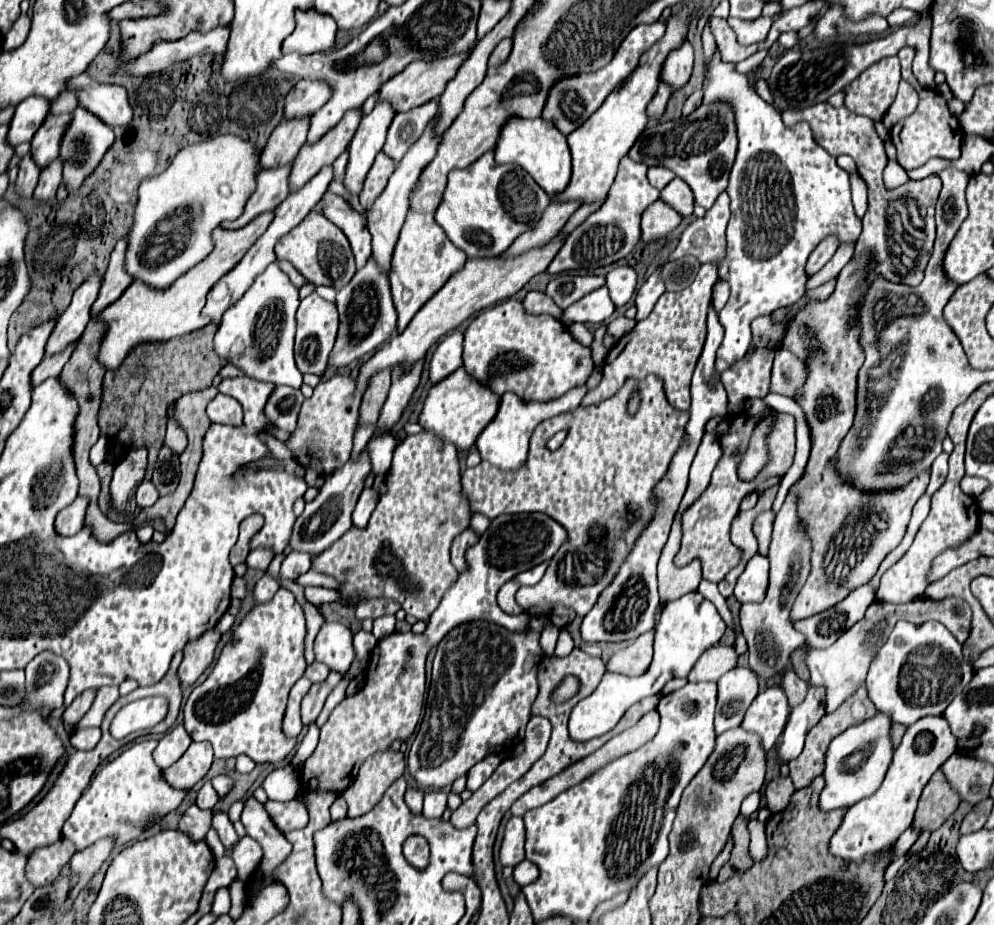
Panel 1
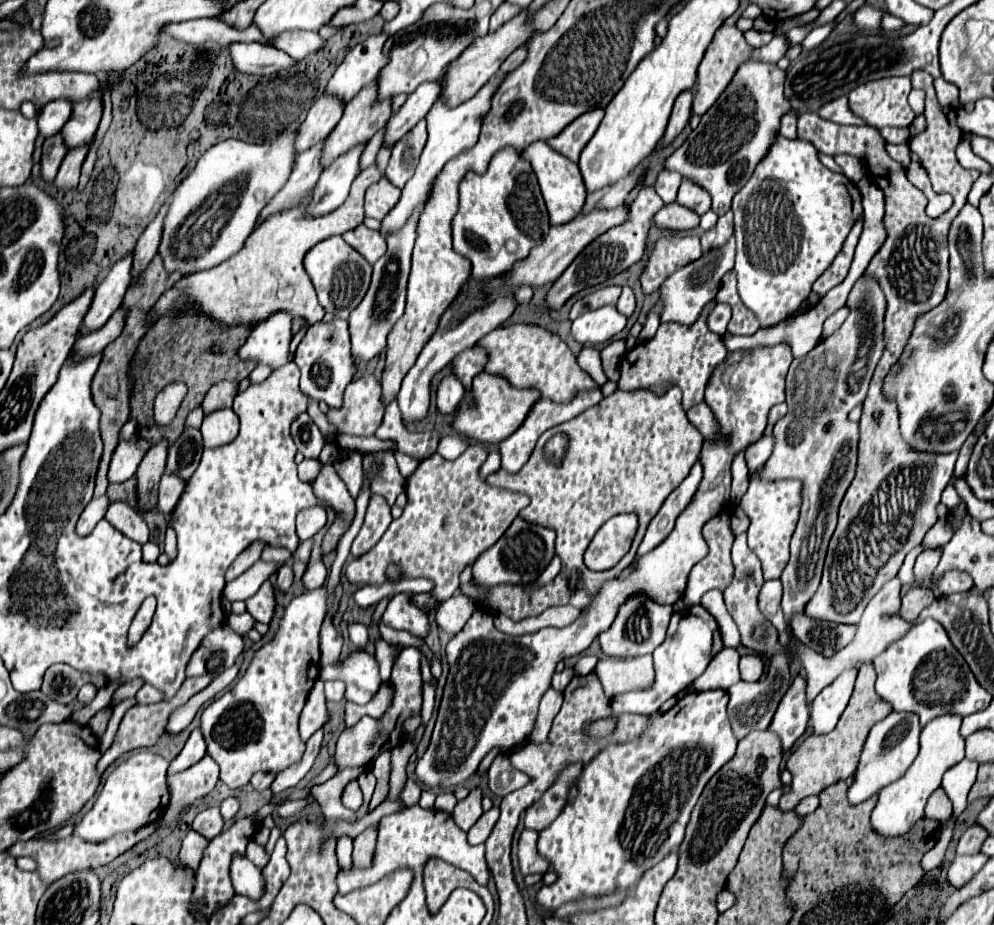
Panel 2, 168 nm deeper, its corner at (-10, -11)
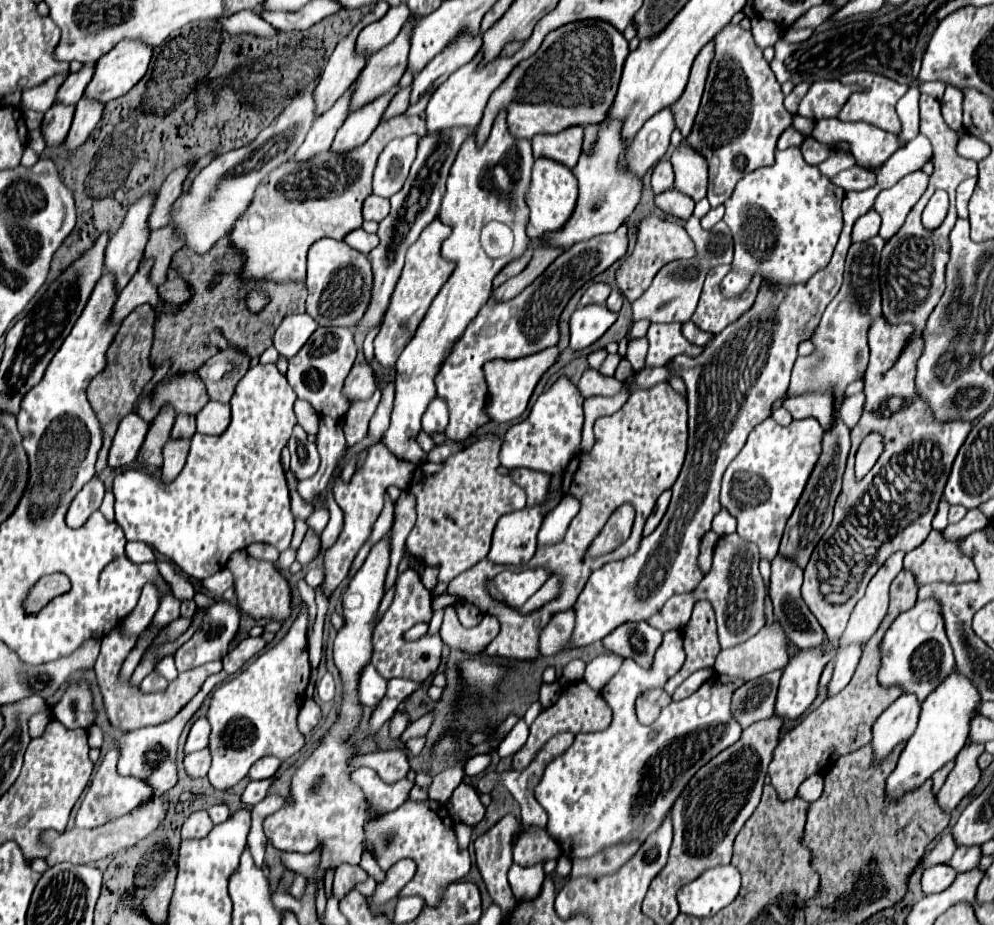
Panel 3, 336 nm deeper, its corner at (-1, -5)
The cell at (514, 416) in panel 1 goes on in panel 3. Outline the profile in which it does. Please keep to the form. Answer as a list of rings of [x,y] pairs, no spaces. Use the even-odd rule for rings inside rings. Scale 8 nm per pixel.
[[[561,377],[549,391],[545,391],[535,401],[529,417],[507,431],[499,453],[501,465],[507,469],[559,473],[567,467],[571,455],[579,451],[581,429],[583,429],[583,397],[567,377]]]

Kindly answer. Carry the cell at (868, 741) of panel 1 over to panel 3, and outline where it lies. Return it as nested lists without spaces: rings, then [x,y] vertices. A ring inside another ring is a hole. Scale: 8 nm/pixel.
[[[903,693],[873,725],[873,753],[875,761],[879,763],[885,759],[893,747],[901,741],[907,741],[915,727],[921,713],[921,703],[913,693]]]

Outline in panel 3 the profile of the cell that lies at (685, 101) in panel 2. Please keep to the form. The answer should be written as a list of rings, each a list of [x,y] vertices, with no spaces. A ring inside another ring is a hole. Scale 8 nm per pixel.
[[[669,109],[653,115],[635,135],[625,157],[625,165],[631,167],[637,177],[643,177],[665,155],[673,129],[675,121]]]

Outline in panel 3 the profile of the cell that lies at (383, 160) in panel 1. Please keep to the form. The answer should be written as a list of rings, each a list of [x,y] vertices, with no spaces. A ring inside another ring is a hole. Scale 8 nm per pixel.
[[[371,195],[365,199],[365,205],[363,205],[363,217],[367,221],[383,221],[389,213],[389,199],[383,199],[383,197],[377,197],[377,195]]]

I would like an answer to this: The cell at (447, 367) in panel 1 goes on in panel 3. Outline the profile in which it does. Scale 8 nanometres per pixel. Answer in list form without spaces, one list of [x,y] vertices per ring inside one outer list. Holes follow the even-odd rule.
[[[435,397],[427,409],[427,413],[423,415],[423,431],[427,435],[433,433],[443,433],[449,421],[449,411],[447,411],[447,403],[441,397]]]

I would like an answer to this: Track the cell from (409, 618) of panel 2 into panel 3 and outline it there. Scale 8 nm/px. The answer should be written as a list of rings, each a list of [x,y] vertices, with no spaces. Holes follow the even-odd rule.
[[[407,569],[407,571],[399,573],[397,583],[395,583],[393,603],[385,611],[385,615],[379,621],[379,625],[375,627],[375,635],[373,635],[375,651],[373,651],[371,663],[385,679],[407,677],[413,681],[425,681],[429,675],[433,675],[437,671],[443,651],[443,641],[439,633],[434,635],[426,633],[419,641],[411,641],[411,643],[403,639],[403,633],[407,629],[411,629],[419,621],[429,621],[429,617],[431,617],[429,591],[423,587],[419,573],[415,569]]]

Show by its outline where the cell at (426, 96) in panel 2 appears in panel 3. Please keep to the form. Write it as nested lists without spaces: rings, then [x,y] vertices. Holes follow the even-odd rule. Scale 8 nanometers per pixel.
[[[481,35],[479,37],[461,37],[461,41],[455,41],[451,49],[443,49],[439,57],[433,57],[429,65],[415,75],[413,79],[413,91],[411,91],[411,103],[415,103],[419,97],[435,91],[447,77],[463,67],[467,61],[471,61],[479,53]]]

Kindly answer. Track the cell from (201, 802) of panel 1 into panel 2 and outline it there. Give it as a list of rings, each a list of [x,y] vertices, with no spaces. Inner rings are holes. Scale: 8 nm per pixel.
[[[208,807],[208,809],[204,809],[196,815],[196,819],[192,823],[192,829],[212,839],[222,831],[222,825],[224,825],[224,819],[220,815],[220,809],[218,807]]]

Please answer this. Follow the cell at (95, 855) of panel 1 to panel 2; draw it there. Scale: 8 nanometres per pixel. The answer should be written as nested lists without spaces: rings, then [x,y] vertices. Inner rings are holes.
[[[208,755],[200,759],[192,769],[186,769],[176,775],[168,775],[168,787],[170,787],[170,803],[164,811],[162,821],[156,825],[156,831],[168,829],[172,823],[176,823],[186,807],[190,807],[196,799],[206,797],[214,785],[218,783],[220,767],[214,759]]]

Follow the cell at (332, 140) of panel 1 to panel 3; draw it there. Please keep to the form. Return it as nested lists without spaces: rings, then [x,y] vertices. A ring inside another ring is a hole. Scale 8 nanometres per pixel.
[[[403,25],[401,33],[389,45],[369,57],[365,69],[357,79],[357,89],[351,99],[351,111],[367,105],[369,101],[377,99],[399,83],[407,69],[407,53],[411,47],[409,39],[411,29]]]

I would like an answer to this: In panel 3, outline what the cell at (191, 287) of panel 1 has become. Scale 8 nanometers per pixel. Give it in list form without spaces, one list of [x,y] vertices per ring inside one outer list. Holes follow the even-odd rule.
[[[401,113],[383,121],[367,139],[367,143],[351,149],[351,153],[331,153],[329,149],[327,153],[319,153],[309,161],[295,161],[291,157],[279,165],[279,169],[269,173],[267,181],[259,185],[251,205],[231,231],[231,245],[235,249],[243,249],[247,255],[243,277],[303,281],[307,269],[307,251],[315,241],[323,237],[341,241],[347,233],[363,225],[361,207],[373,191],[371,181],[375,161],[385,145],[395,137],[423,137],[425,133],[427,125],[423,125],[423,119]]]

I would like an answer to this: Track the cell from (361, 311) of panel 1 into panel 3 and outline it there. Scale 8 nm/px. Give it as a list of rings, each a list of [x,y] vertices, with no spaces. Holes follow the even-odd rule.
[[[443,129],[443,133],[435,133],[435,137],[421,137],[419,139],[417,159],[411,167],[411,173],[405,181],[405,187],[391,197],[391,213],[379,223],[377,235],[379,235],[381,243],[377,249],[373,249],[369,253],[371,265],[373,265],[373,275],[375,275],[373,297],[371,297],[371,305],[369,305],[367,313],[355,325],[357,331],[367,333],[371,327],[381,323],[381,319],[387,311],[391,293],[395,289],[395,283],[399,281],[405,253],[417,241],[417,237],[421,235],[421,229],[425,229],[437,217],[439,203],[441,203],[441,197],[445,193],[445,181],[447,181],[449,169],[457,157],[461,143],[467,137],[469,137],[469,129]]]

